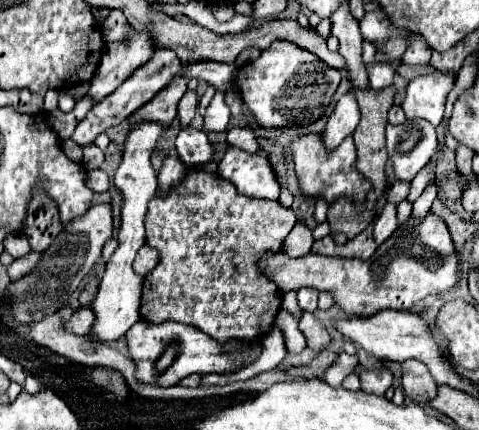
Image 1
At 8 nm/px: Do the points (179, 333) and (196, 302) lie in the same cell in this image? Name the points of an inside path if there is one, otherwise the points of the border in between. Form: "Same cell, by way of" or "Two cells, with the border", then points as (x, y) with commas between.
Two cells, with the border (142, 321), (150, 322), (151, 324), (162, 324), (170, 321), (188, 324), (195, 326), (201, 332), (211, 336), (213, 340), (220, 342)

